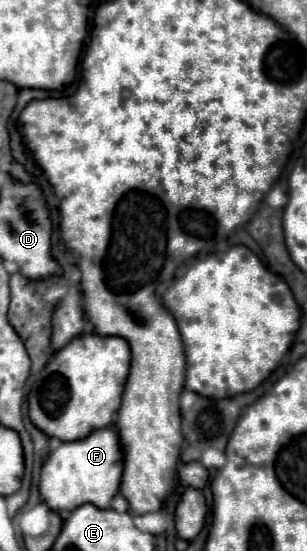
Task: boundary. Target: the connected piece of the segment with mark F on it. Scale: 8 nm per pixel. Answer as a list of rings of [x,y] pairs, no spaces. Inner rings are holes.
[[[113,426],[93,430],[89,436],[81,440],[61,442],[57,450],[53,450],[43,468],[41,468],[41,484],[39,492],[51,510],[73,510],[81,504],[95,504],[97,508],[109,508],[111,498],[119,490],[119,480],[123,474],[123,446],[119,444],[119,434]]]

